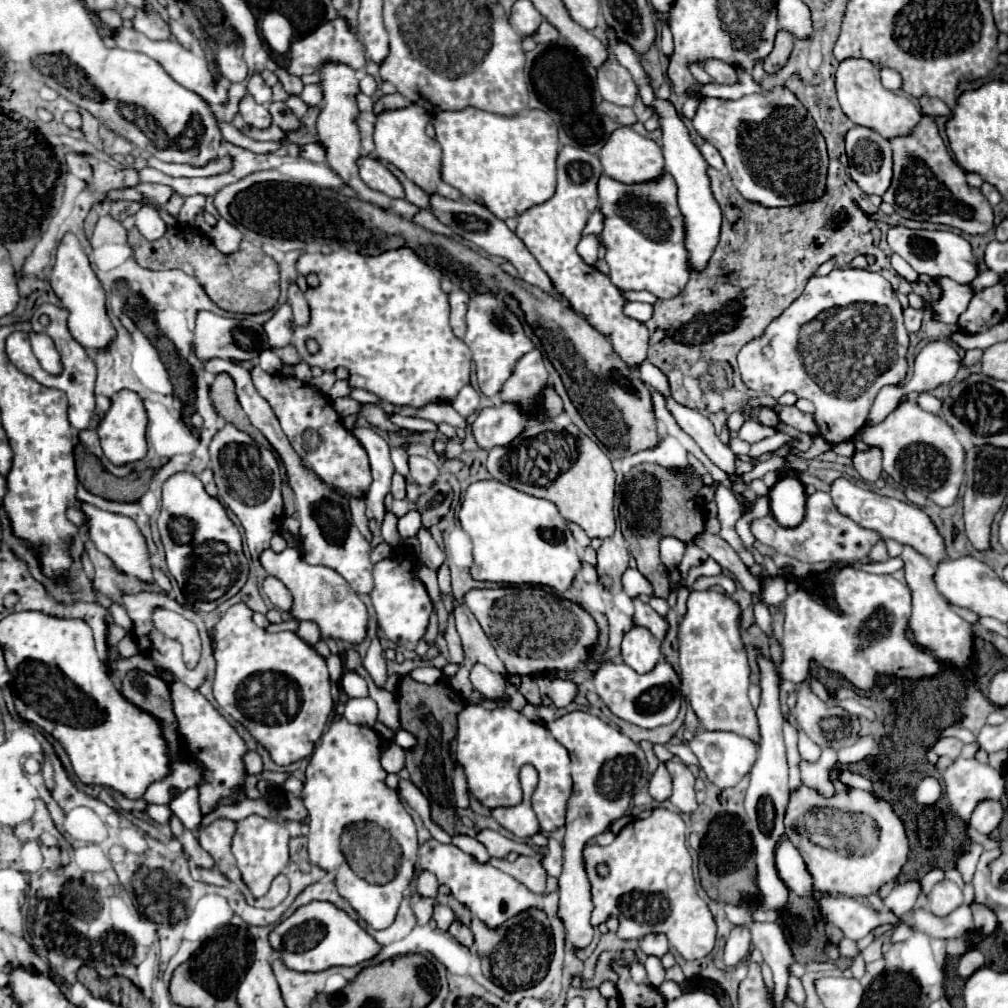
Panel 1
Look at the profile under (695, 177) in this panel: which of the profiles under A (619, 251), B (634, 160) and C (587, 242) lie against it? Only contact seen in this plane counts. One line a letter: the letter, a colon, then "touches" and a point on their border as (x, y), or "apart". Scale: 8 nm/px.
A: touches (682, 218)
B: touches (663, 157)
C: apart

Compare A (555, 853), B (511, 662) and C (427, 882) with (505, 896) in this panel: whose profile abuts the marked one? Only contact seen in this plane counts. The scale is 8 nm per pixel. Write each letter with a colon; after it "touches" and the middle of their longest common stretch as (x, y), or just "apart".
A: apart
B: apart
C: touches (430, 872)

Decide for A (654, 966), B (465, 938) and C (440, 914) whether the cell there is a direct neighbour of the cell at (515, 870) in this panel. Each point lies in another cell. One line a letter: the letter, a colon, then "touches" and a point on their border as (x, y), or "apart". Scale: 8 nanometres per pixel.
A: apart
B: apart
C: apart

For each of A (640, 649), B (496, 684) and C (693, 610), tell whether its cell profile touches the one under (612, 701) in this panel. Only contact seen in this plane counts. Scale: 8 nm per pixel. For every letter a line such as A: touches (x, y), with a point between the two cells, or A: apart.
A: touches (637, 671)
B: apart
C: touches (679, 684)

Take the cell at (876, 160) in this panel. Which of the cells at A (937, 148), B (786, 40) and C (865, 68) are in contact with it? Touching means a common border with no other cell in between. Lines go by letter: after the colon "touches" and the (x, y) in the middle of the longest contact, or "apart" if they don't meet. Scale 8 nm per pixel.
A: touches (892, 168)
B: apart
C: touches (873, 129)

